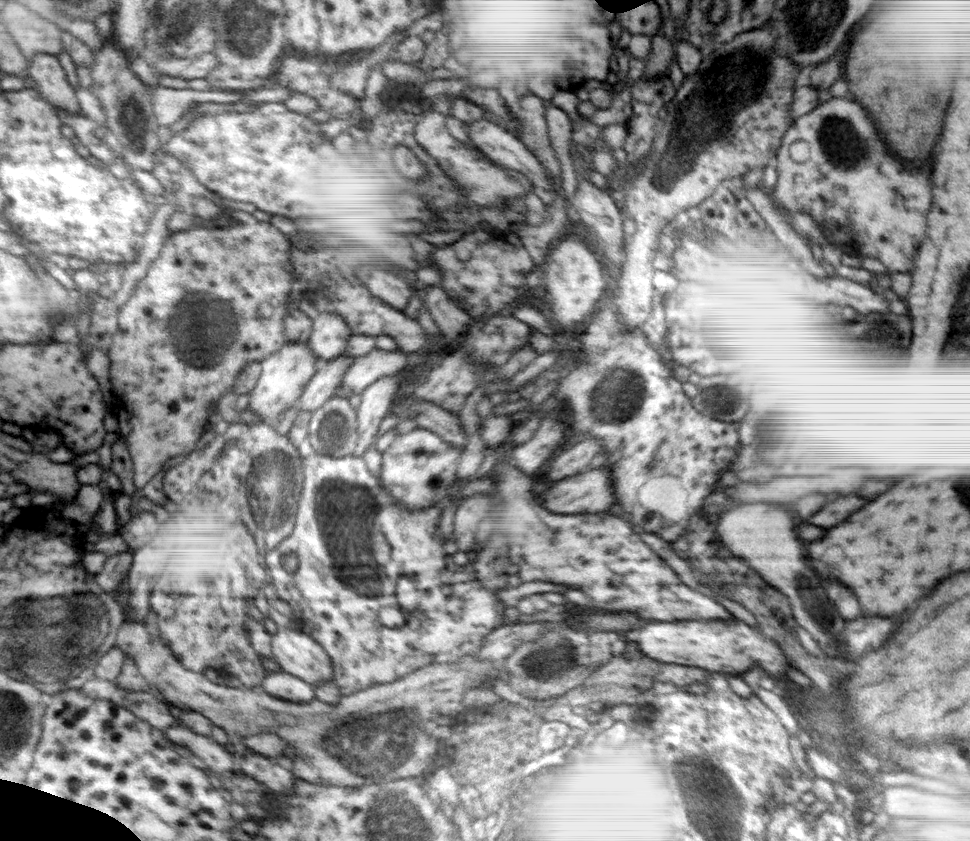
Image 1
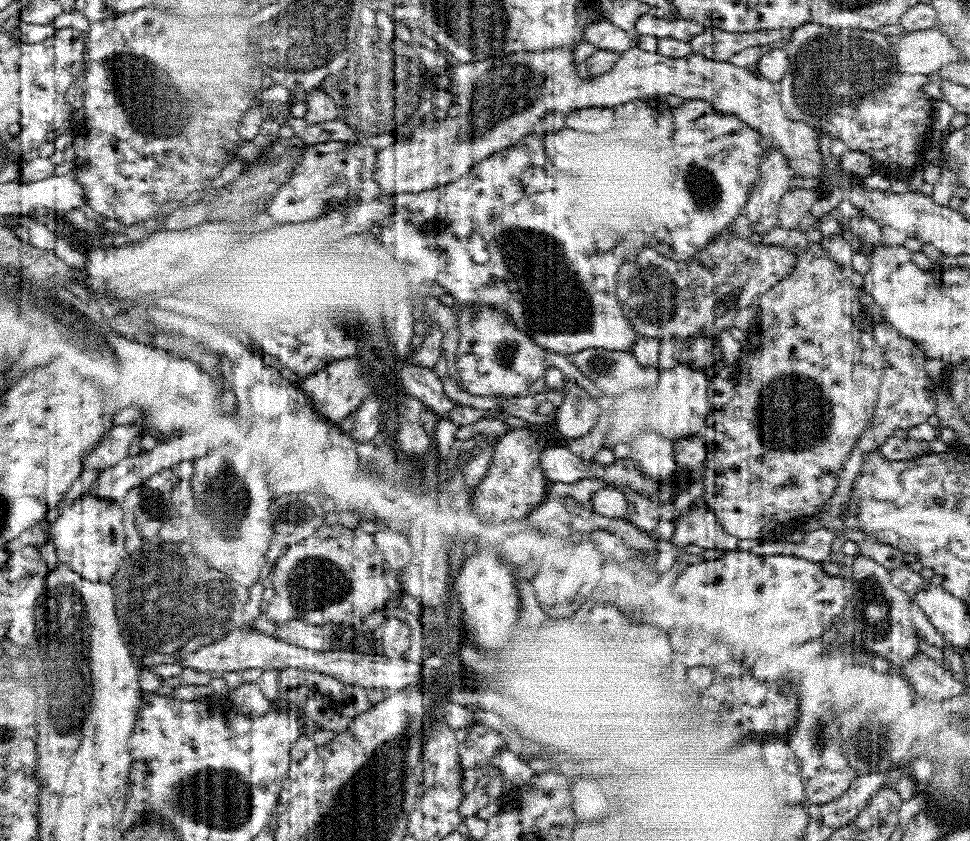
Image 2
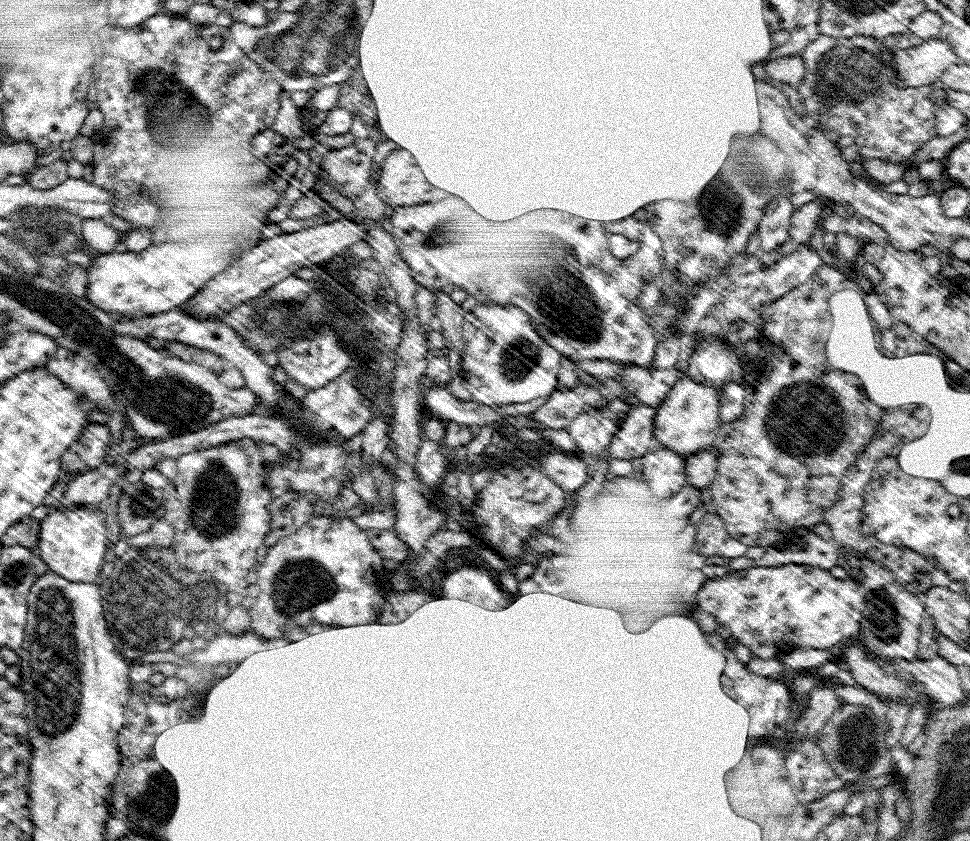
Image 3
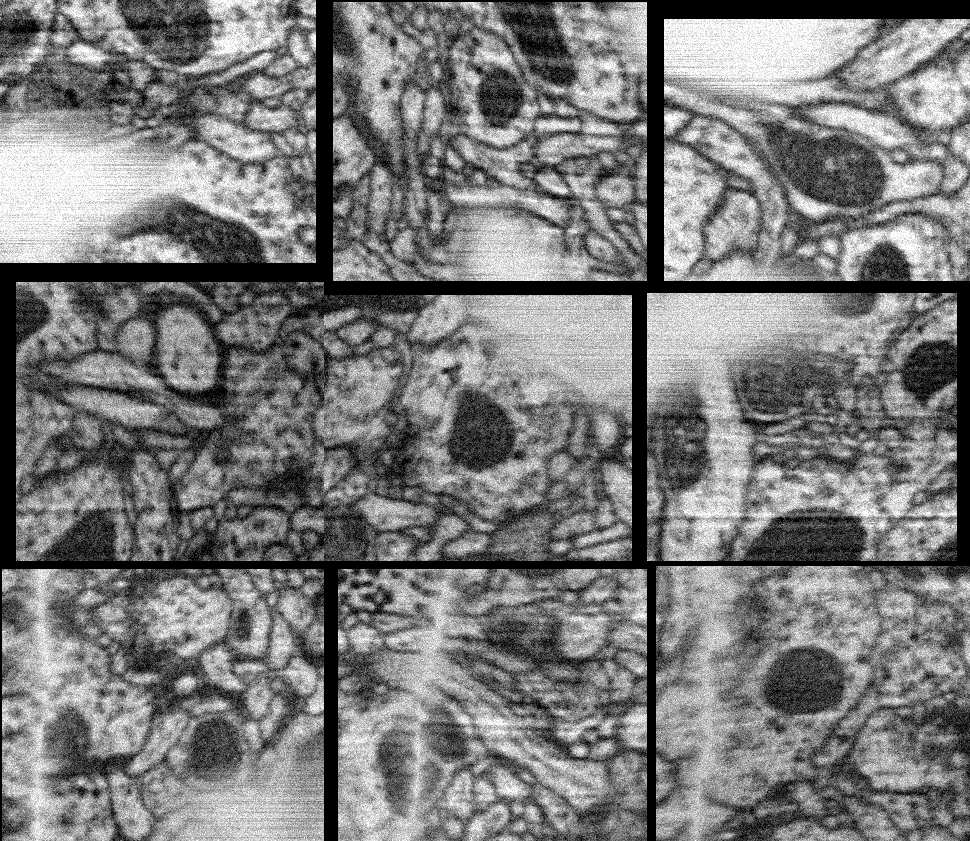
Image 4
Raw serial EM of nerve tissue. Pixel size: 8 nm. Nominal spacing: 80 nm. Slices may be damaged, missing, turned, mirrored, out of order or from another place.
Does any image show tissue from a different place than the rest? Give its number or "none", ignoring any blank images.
none

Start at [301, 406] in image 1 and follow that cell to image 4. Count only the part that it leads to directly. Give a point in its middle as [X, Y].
[616, 191]

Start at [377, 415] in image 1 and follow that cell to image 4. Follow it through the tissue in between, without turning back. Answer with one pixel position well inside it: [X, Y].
[580, 175]

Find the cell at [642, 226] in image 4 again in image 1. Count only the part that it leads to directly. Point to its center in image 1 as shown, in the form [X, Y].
[329, 338]

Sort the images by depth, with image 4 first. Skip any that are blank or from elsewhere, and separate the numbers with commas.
4, 3, 2, 1

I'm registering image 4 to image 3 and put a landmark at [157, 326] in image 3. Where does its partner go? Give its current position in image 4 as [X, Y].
[818, 88]

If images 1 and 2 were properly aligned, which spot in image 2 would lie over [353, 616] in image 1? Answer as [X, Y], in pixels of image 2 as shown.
[532, 209]

